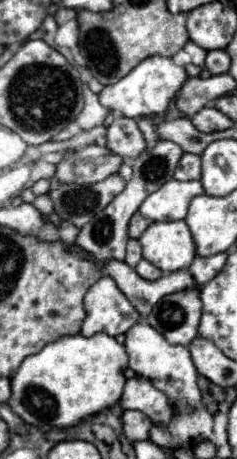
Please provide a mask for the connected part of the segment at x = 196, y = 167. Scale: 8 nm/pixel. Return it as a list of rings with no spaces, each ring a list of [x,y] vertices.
[[[184,154],[176,168],[174,178],[176,180],[200,180],[200,156]]]

